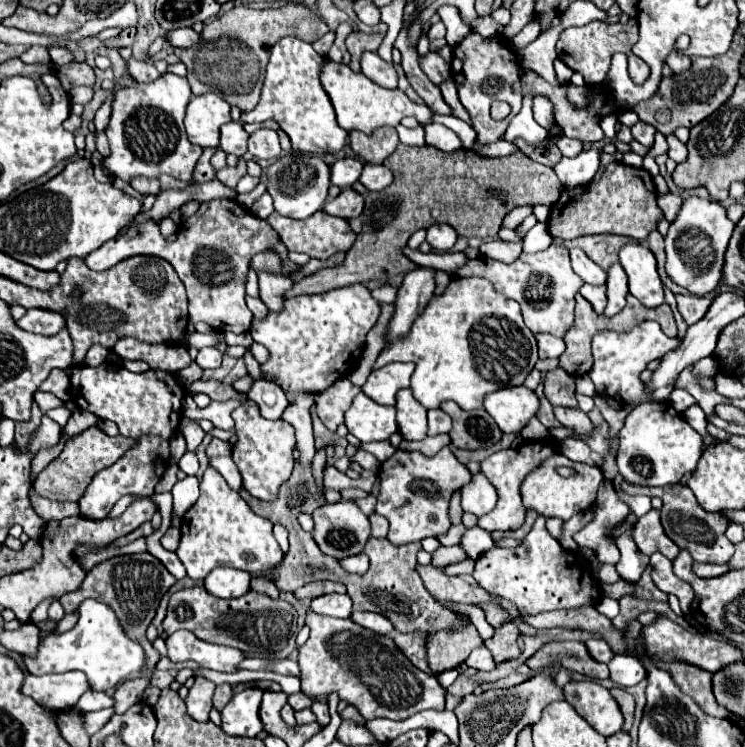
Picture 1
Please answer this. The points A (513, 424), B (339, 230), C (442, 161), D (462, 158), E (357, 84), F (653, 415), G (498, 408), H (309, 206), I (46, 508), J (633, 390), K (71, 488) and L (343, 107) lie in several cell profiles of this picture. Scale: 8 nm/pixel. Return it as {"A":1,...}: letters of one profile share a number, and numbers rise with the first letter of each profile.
{"A":1,"B":2,"C":3,"D":3,"E":4,"F":5,"G":1,"H":6,"I":7,"J":8,"K":9,"L":4}

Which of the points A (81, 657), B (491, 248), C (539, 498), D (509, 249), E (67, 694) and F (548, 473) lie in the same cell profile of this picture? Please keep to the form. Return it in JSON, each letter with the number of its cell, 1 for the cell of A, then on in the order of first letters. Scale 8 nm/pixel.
{"A":1,"B":2,"C":3,"D":2,"E":4,"F":3}

